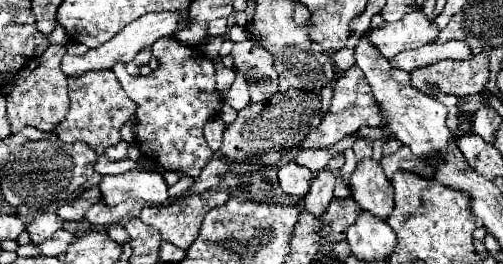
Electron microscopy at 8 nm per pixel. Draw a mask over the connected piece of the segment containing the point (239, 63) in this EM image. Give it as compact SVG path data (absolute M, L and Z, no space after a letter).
M246 39L234 43L230 57L234 59L234 71L242 73L248 81L252 103L262 103L270 95L278 93L278 73L274 69L274 59L264 47L252 39Z

